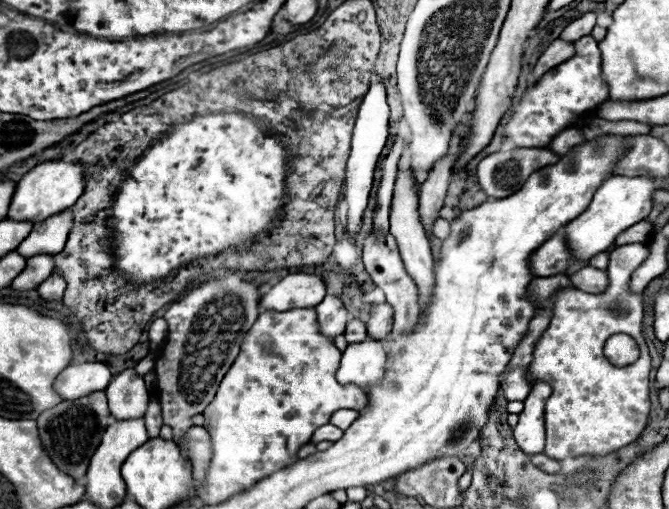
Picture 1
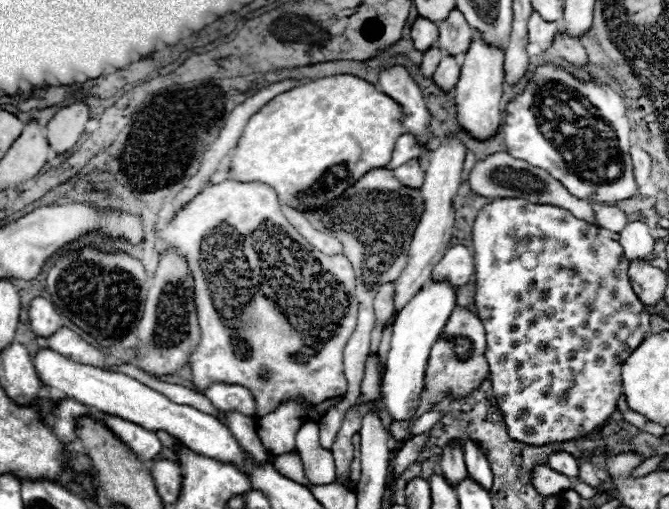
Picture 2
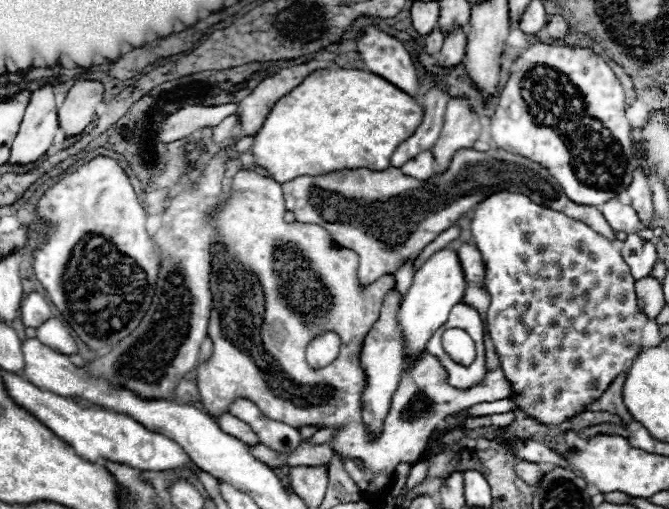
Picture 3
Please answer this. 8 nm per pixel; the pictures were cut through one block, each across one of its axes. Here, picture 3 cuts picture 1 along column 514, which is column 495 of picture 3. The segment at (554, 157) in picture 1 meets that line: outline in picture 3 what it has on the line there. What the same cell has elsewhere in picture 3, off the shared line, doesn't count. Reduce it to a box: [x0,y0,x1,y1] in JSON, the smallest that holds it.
[282,148,616,284]

